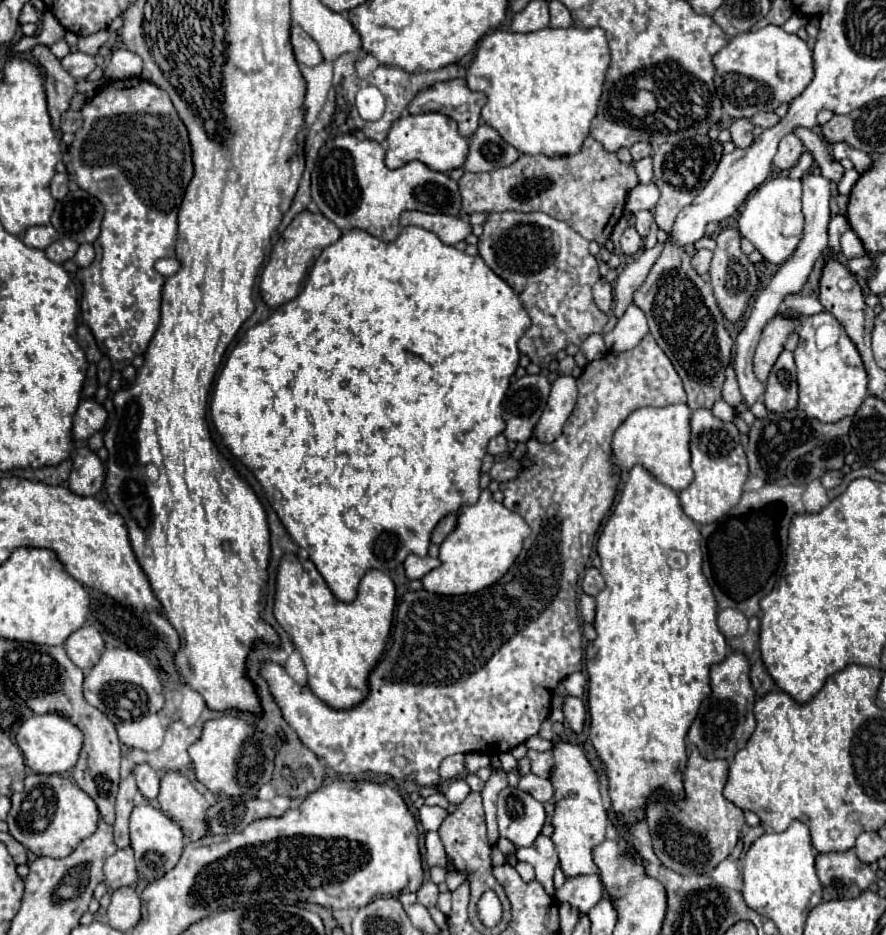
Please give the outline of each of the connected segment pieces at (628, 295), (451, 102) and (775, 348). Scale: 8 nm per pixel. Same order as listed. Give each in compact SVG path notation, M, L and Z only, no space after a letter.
M656 244L650 250L644 250L630 266L626 266L614 286L614 296L616 296L616 306L614 306L614 316L620 318L624 314L624 310L632 304L632 294L636 292L636 288L646 280L650 268L654 266L656 258L662 252L662 244Z
M454 78L446 82L436 82L420 90L410 102L410 114L440 112L450 116L458 124L458 132L470 138L480 124L480 110L486 104L486 94L472 92L464 78Z
M776 314L762 330L762 338L758 342L756 354L754 354L754 374L760 382L768 380L770 368L778 360L780 352L784 350L784 342L790 334L796 332L800 326L798 318L786 318L782 314Z

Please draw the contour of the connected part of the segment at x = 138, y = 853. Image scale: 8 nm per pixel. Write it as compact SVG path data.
M138 804L130 814L130 846L134 850L138 872L148 880L156 880L164 876L168 870L172 870L180 860L184 850L184 832L176 822L166 818L166 814L162 814L162 810L158 810L156 806Z

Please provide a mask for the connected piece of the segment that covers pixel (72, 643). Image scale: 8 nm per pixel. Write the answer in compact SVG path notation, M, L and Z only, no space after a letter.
M82 626L68 636L68 640L64 642L64 648L68 652L68 658L78 668L88 672L90 666L98 662L98 654L102 654L104 650L104 640L94 626Z

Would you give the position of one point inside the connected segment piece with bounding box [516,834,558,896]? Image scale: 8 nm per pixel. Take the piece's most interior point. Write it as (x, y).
(542, 856)

